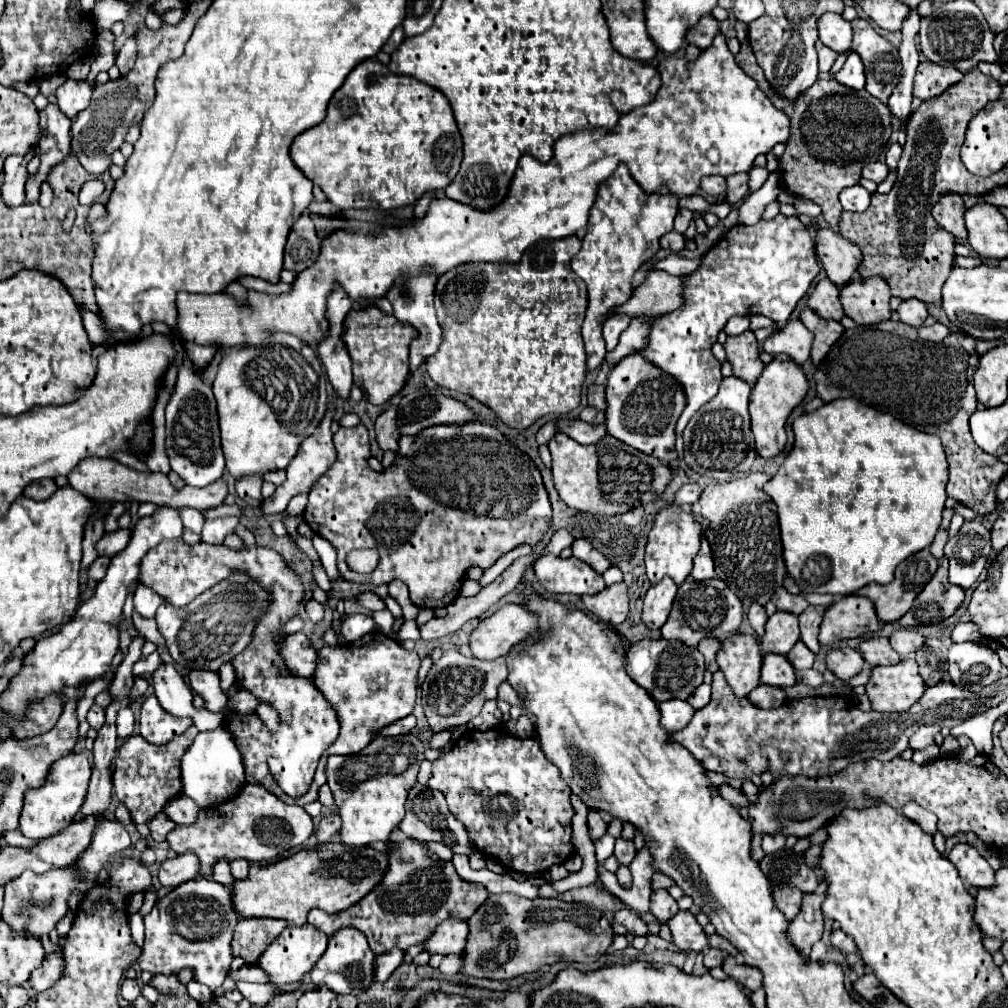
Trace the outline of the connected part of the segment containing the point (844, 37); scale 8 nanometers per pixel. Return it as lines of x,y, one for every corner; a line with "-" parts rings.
826,14
818,20
820,40
836,54
848,54
852,50
852,26
840,14

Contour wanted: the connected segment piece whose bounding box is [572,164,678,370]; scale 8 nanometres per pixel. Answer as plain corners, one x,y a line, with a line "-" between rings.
624,164
618,166
610,178
598,184
598,192
590,208
590,218
586,226
586,236
582,240
582,248
572,260
572,270
588,284
588,312
586,312
586,320
582,326
582,338
584,338
586,354
588,354
588,370
598,368
606,358
606,342
602,338
602,324
610,318
616,306
622,306
624,302
630,300
634,272
644,262
652,260
654,254
660,250
660,238
674,230
676,214
678,214
678,196
676,196
676,208
674,208
674,194
642,192
642,188
638,188
634,178
630,178
630,172

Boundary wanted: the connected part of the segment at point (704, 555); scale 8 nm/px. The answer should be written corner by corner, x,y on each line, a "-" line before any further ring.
702,536
702,548
700,552
696,554
694,558
694,570
692,570
692,578
702,582
702,580
708,580
708,578
714,578
716,572
714,572
714,560
712,560
712,550
710,550
710,544
706,540
706,536

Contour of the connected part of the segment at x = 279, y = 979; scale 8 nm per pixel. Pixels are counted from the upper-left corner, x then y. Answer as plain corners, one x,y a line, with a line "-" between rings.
304,924
304,926
286,926
286,932
282,932
270,944
270,948
264,952
262,960
258,960
258,966
270,974
270,982
272,984
284,986
288,982
302,980
302,976
306,972
310,972
310,968
316,964
316,960
324,954
326,946
328,946
326,934
320,932
320,930
316,930
316,928
312,928
310,924

